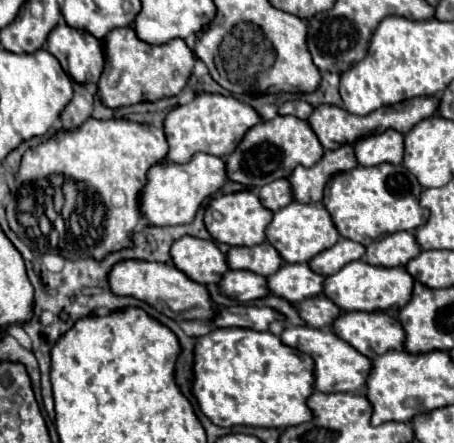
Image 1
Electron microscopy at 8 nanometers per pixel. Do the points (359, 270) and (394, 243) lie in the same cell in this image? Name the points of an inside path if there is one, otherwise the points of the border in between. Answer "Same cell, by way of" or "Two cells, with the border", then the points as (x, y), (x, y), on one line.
Two cells, with the border (364, 259), (365, 262), (369, 262), (369, 264), (372, 264), (373, 266), (384, 266), (385, 268), (405, 267)

